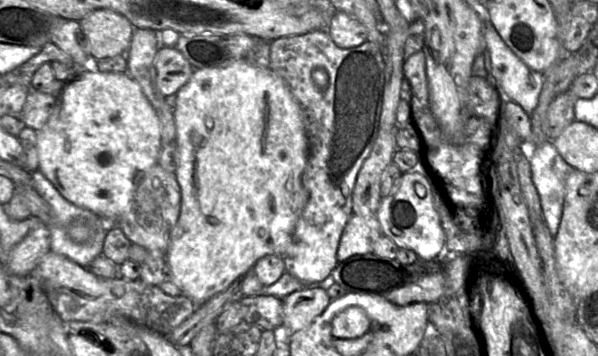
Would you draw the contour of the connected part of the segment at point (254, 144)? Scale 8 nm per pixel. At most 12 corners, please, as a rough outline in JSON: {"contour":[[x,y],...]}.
{"contour":[[247,58],[175,94],[167,268],[198,306],[285,257],[299,104]]}

